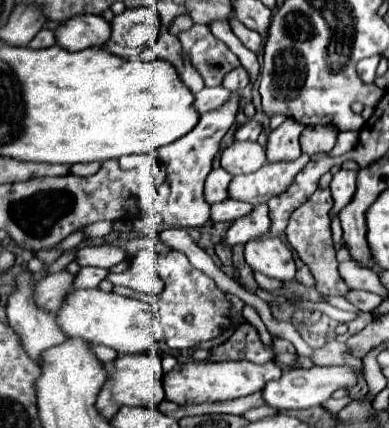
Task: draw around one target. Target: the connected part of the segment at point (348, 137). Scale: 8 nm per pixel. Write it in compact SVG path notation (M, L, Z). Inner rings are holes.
M345 131L340 132L334 148L328 153L331 157L337 157L349 152L358 141L359 132Z

